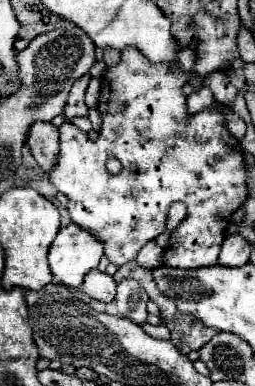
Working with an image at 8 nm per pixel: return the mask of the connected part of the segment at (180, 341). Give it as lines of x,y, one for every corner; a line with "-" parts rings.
152,283
146,285
146,291
148,291
150,299
160,307
162,323
170,329
172,343
182,353
188,355
190,351
200,351
218,333
216,329
210,329
210,327
202,325
202,321
196,319
194,315
178,313
174,301
164,297
156,287
152,287

